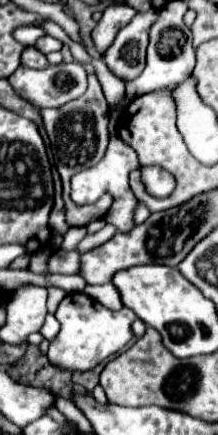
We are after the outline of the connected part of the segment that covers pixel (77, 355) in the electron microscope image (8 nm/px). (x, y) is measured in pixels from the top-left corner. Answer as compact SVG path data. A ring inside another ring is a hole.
M69 293L59 303L55 317L61 323L61 331L51 341L47 357L49 363L61 371L91 371L103 359L121 351L133 337L131 323L135 321L135 313L131 309L123 307L119 311L111 311L85 293Z

